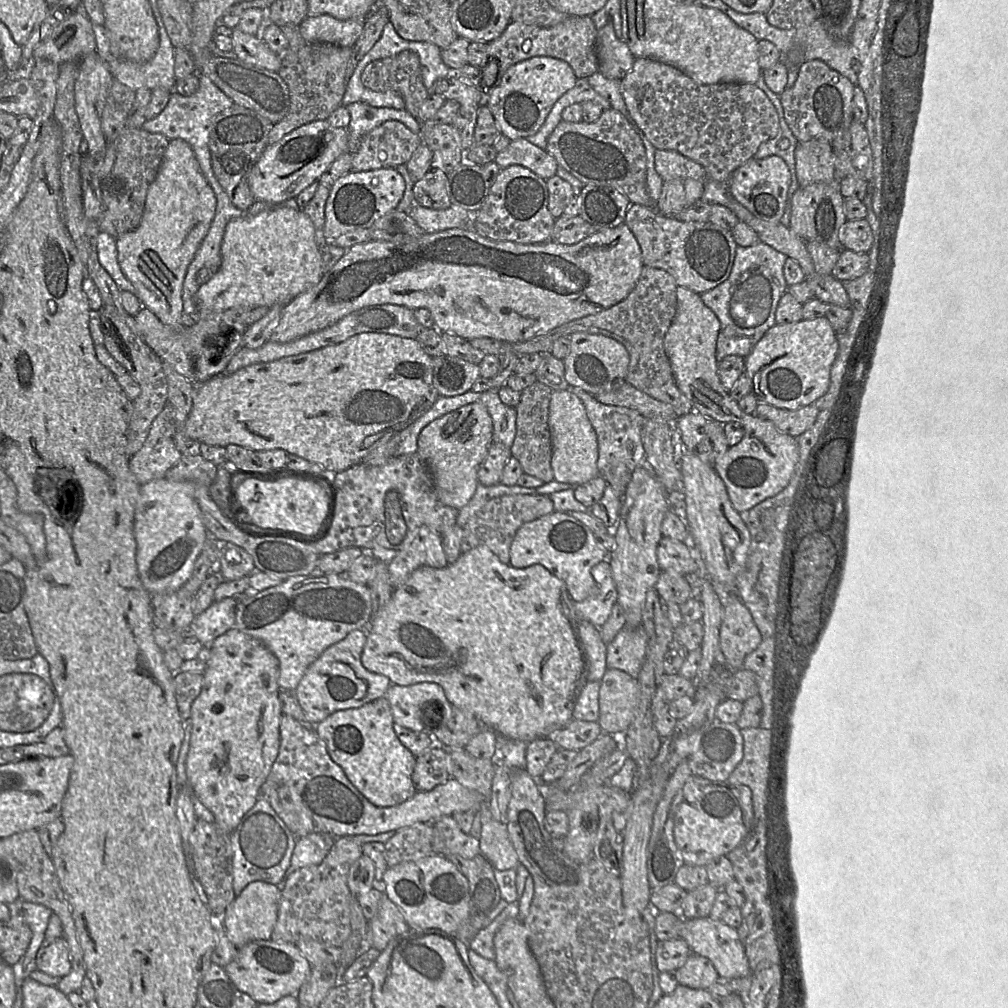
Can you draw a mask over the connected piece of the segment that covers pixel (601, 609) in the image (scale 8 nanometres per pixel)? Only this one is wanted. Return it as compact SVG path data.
M607 561L595 565L591 574L595 586L585 600L574 601L566 590L563 590L563 599L579 621L590 622L599 628L608 620L613 606L617 603L618 595L612 570Z

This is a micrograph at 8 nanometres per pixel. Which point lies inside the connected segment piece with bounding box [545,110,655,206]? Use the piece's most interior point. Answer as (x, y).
(611, 151)

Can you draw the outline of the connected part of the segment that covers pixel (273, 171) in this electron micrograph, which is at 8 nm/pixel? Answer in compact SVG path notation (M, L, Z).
M316 120L291 131L269 145L248 175L249 188L255 199L280 203L295 198L306 187L318 181L332 163L348 149L347 128L333 127L327 120Z

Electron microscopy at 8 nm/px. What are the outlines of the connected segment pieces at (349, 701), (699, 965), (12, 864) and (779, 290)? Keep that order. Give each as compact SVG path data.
M351 631L344 639L328 647L305 671L295 689L308 721L319 723L336 711L359 708L385 697L391 681L388 677L368 671L361 663L367 631Z
M691 954L685 964L676 970L676 979L681 986L707 990L720 977L709 959Z
M36 829L14 833L2 838L2 869L7 874L15 877L19 899L42 904L60 918L62 937L65 938L69 946L71 970L67 975L61 977L57 983L57 988L65 994L76 993L86 977L83 951L77 939L71 908L60 886L51 855L43 847Z
M765 243L738 247L729 277L713 289L700 294L720 322L716 357L718 362L729 355L747 357L767 330L776 325L775 312L788 285L783 274L787 256Z

